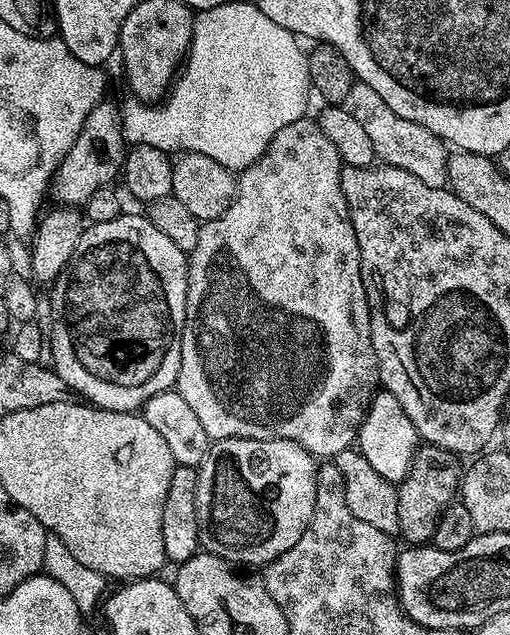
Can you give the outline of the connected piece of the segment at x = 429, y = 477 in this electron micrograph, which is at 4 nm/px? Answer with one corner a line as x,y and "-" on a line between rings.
424,443
416,451
411,468
405,479
398,481
397,518
398,535
404,536
411,546
423,546
435,535
435,521
456,499
461,483
461,460
454,452
439,448
436,444

